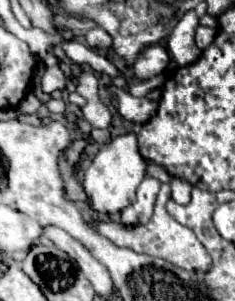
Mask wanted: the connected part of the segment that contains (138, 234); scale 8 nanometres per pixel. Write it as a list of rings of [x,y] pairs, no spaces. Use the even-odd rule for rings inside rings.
[[[162,184],[162,190],[158,194],[158,200],[156,200],[156,206],[154,206],[154,214],[150,218],[148,224],[142,224],[142,226],[122,226],[122,222],[114,222],[114,220],[102,220],[102,222],[94,222],[94,220],[88,220],[90,226],[94,226],[98,230],[98,234],[110,238],[116,246],[122,246],[122,248],[130,248],[134,252],[142,252],[142,254],[150,254],[150,256],[156,256],[156,258],[164,258],[168,262],[172,262],[174,266],[180,266],[184,270],[208,270],[210,268],[210,256],[206,252],[206,248],[198,242],[196,234],[182,226],[180,222],[176,222],[168,212],[166,212],[166,202],[170,200],[170,186],[168,184]]]

